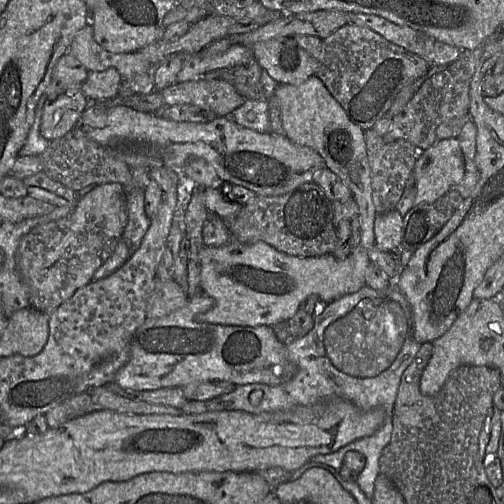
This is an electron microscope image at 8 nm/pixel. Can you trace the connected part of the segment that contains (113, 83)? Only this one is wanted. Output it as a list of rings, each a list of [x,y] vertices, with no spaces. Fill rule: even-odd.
[[[115,68],[99,72],[88,72],[81,84],[82,91],[89,102],[111,99],[118,94],[122,78]]]

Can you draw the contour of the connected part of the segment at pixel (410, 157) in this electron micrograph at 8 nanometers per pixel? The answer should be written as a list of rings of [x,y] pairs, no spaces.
[[[372,128],[365,130],[365,141],[371,170],[372,202],[377,215],[396,209],[406,183],[413,174],[418,149],[406,140],[387,142]]]

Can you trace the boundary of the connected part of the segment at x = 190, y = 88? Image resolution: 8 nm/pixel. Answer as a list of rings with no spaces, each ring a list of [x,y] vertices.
[[[222,78],[174,83],[161,93],[163,103],[168,107],[190,104],[212,112],[217,117],[230,115],[245,102],[232,83]]]

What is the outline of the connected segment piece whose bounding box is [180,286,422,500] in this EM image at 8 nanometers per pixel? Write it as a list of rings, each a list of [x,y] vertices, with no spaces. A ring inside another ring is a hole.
[[[363,286],[357,292],[319,308],[314,314],[313,328],[305,336],[287,345],[288,358],[296,366],[296,374],[291,380],[276,386],[260,383],[237,385],[227,394],[206,401],[188,401],[180,409],[185,415],[214,411],[261,414],[310,406],[332,397],[348,400],[363,410],[381,408],[387,418],[373,435],[355,440],[335,452],[311,458],[311,461],[326,464],[339,472],[348,451],[363,454],[366,462],[355,482],[371,500],[374,481],[379,474],[379,458],[391,439],[391,413],[401,376],[422,345],[414,339],[412,328],[412,309],[397,287],[375,291]],[[254,391],[262,392],[259,405],[250,402],[250,394]]]

